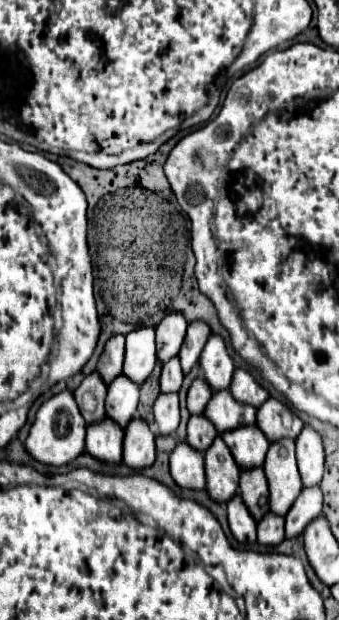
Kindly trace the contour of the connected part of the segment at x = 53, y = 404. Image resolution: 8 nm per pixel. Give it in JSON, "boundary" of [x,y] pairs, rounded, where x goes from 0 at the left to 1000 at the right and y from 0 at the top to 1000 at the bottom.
{"boundary":[[[186,629],[115,655],[109,674],[91,687],[74,719],[103,742],[115,742],[127,748],[156,748],[156,752],[198,748],[245,729],[245,723],[251,723],[251,677],[227,658],[227,648],[221,648],[221,639],[209,629]]]}

